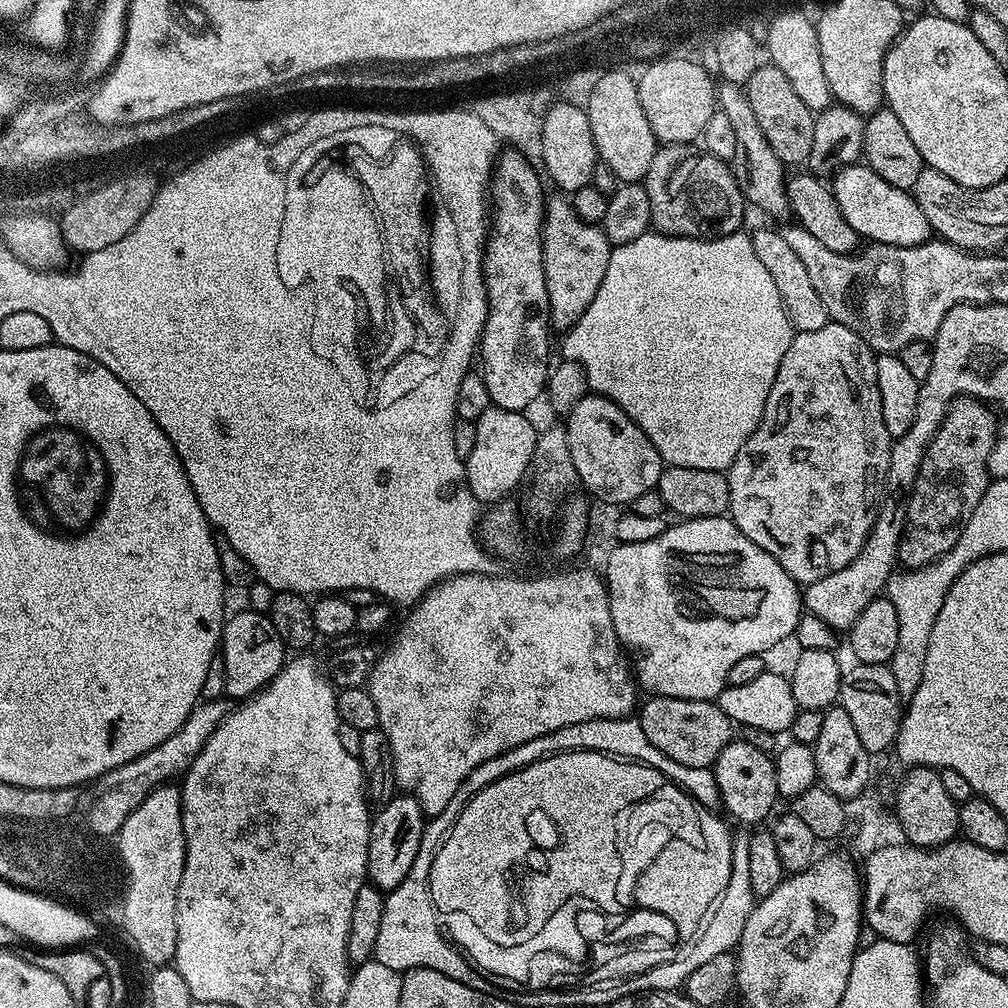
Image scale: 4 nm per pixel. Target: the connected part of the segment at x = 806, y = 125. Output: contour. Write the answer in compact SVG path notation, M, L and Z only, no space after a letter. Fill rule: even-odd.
M770 62L761 63L760 67L754 70L754 74L750 74L746 91L750 110L754 110L754 118L758 120L766 142L770 142L770 150L774 150L774 154L778 154L778 158L786 166L803 165L814 146L816 118L806 106L806 102L798 98L786 74L782 74L782 70L778 70Z

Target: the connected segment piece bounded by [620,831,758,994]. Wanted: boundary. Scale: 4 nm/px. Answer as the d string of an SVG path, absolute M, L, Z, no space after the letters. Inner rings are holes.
M747 831L735 833L732 841L732 873L730 882L726 882L726 890L716 901L709 917L704 921L694 943L676 959L654 966L645 972L633 976L623 976L623 984L634 984L634 991L642 992L671 992L679 989L702 966L702 962L710 962L717 954L739 949L742 930L746 930L746 918L750 918L752 909L756 907L758 897L750 890L750 835Z

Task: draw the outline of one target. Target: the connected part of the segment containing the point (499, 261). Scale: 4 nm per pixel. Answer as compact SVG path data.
M517 150L508 151L499 153L490 177L490 192L496 195L496 225L491 225L483 259L488 316L480 335L478 360L484 363L482 375L493 405L524 412L545 395L550 371L550 317L542 258L546 191L540 185L541 173L532 169L533 161Z

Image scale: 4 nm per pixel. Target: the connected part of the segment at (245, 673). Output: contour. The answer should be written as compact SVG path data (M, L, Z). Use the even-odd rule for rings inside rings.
M249 610L225 620L222 655L226 666L226 693L229 697L251 698L267 686L286 663L286 645L274 630L274 622L263 611Z

